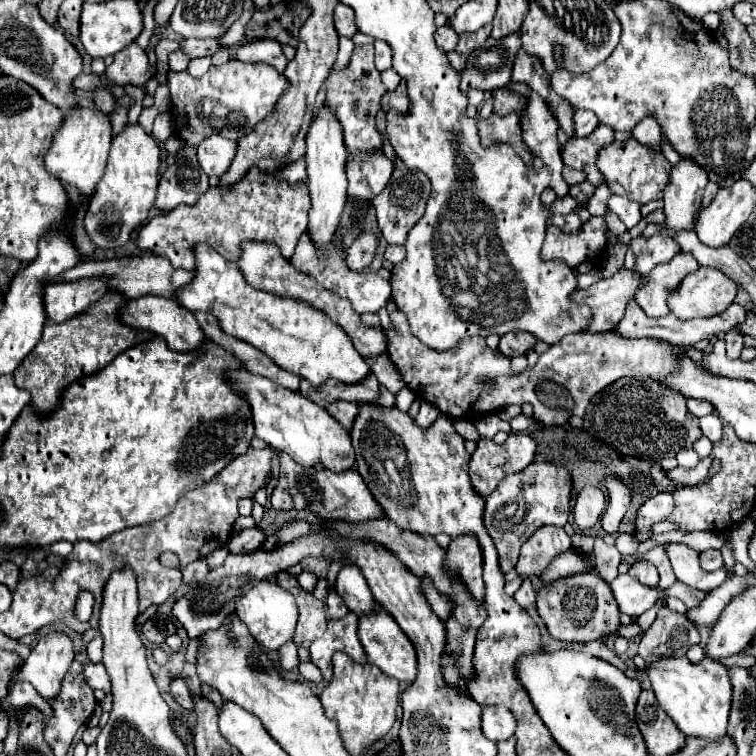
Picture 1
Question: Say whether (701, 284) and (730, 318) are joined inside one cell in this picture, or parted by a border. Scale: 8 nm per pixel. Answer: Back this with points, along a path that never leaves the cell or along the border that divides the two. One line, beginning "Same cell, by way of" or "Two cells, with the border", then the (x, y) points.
Two cells, with the border (670, 312), (674, 313), (674, 316), (679, 317), (679, 319), (684, 320), (709, 318), (722, 313), (734, 303)

